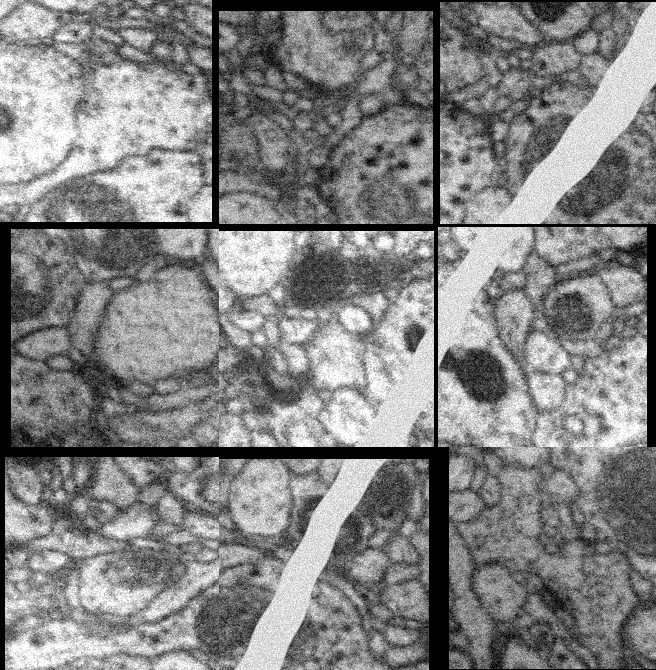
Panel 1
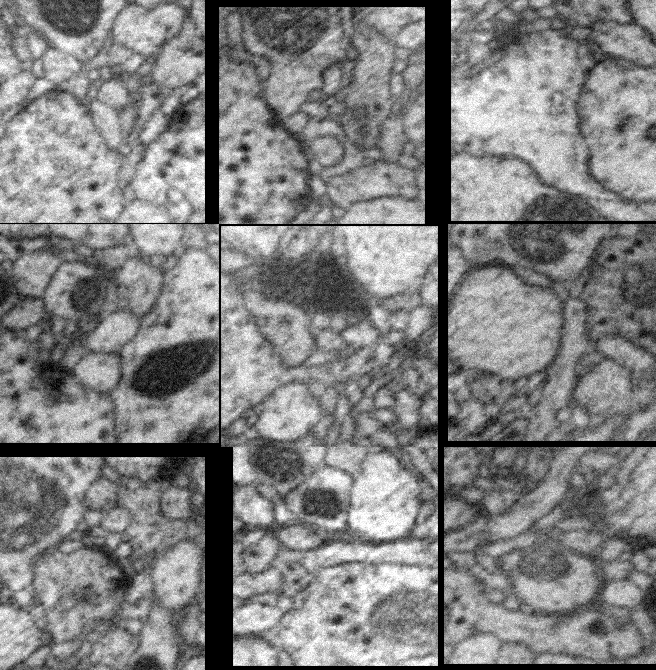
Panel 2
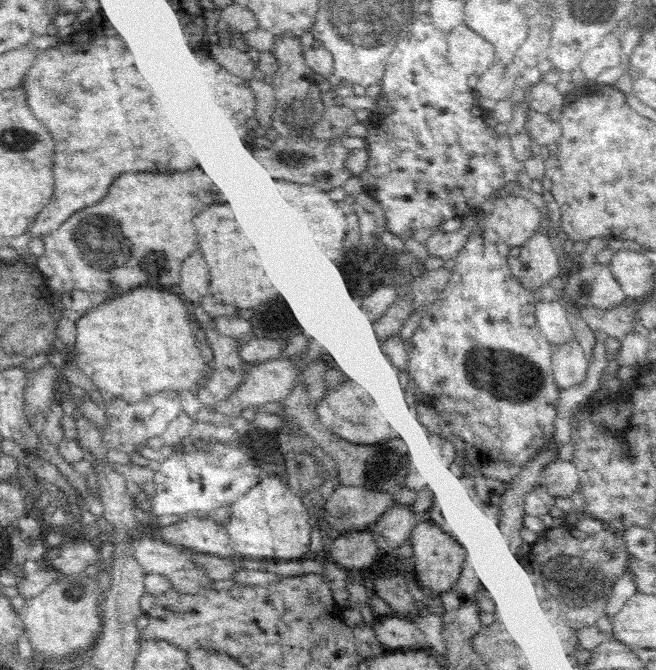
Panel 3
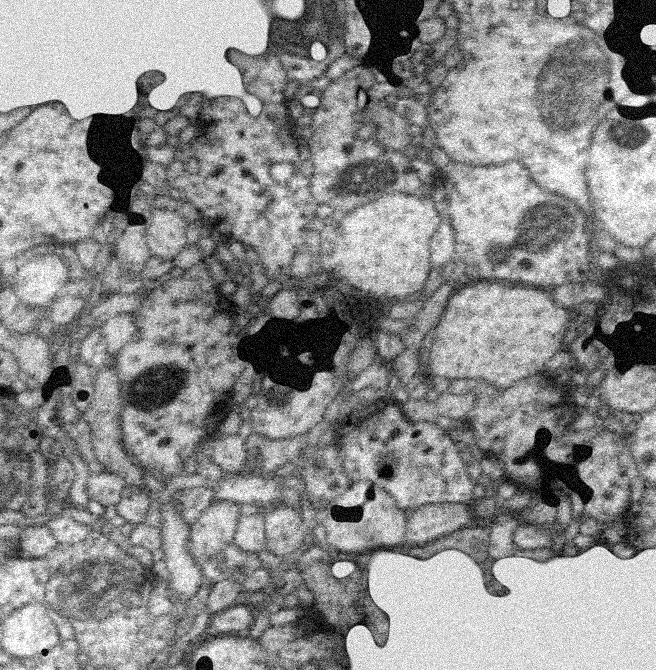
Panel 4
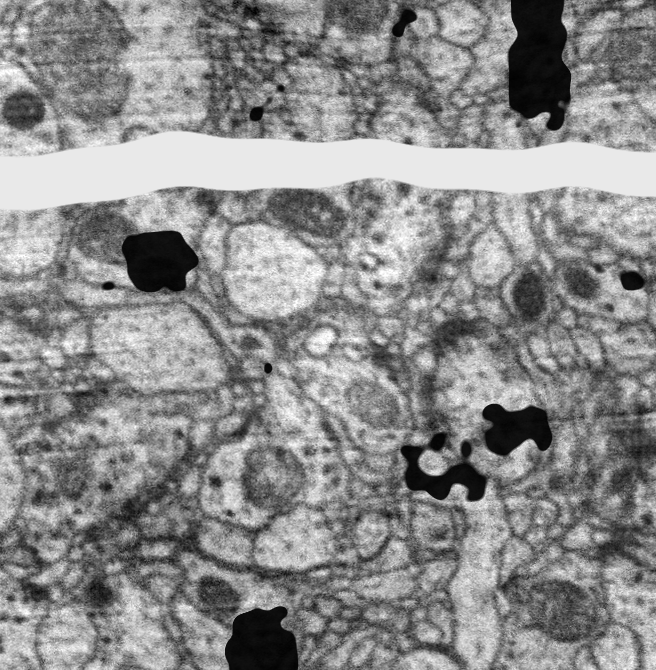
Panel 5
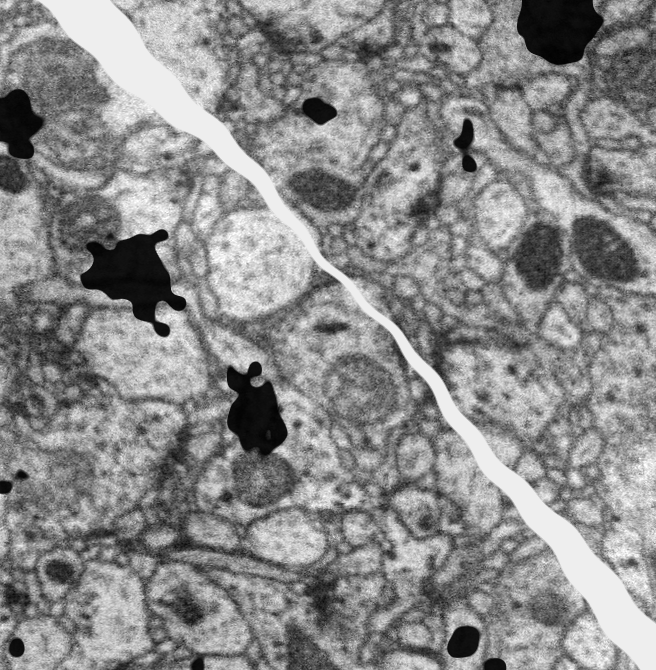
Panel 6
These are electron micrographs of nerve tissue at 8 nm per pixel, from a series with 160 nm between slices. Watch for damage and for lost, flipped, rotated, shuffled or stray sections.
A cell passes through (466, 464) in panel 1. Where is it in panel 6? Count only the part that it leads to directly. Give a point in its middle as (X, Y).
(417, 455)

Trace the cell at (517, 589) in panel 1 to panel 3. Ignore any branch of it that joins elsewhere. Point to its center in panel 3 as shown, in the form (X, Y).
(439, 564)

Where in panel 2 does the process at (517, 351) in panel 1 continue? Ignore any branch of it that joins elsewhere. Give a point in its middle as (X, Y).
(144, 283)

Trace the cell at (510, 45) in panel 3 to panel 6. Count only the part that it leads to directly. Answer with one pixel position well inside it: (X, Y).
(471, 14)

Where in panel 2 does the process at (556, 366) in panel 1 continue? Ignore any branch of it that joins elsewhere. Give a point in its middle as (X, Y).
(118, 327)

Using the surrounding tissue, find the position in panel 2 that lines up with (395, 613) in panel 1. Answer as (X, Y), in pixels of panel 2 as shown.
(273, 592)

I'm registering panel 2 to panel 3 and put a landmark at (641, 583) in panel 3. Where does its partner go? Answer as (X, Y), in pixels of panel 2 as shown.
(12, 600)

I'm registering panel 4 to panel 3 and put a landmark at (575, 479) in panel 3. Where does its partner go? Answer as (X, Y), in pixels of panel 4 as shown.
(92, 486)

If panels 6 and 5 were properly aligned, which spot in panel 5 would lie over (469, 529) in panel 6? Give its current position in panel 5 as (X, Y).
(481, 534)

